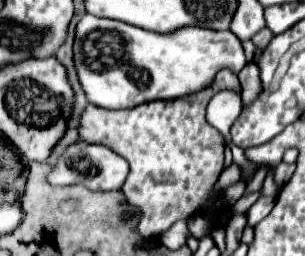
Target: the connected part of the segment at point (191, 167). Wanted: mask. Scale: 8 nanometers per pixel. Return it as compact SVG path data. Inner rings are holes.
M220 70L212 86L182 100L156 100L128 110L104 110L88 104L82 114L82 140L108 146L130 164L130 176L122 186L122 192L128 204L140 210L140 224L136 226L140 238L162 236L178 220L190 220L198 214L210 214L212 220L216 220L218 214L218 226L228 224L230 216L220 214L226 212L228 206L220 196L214 196L214 184L224 168L224 138L206 122L206 106L216 90L242 92L240 82L232 72Z

